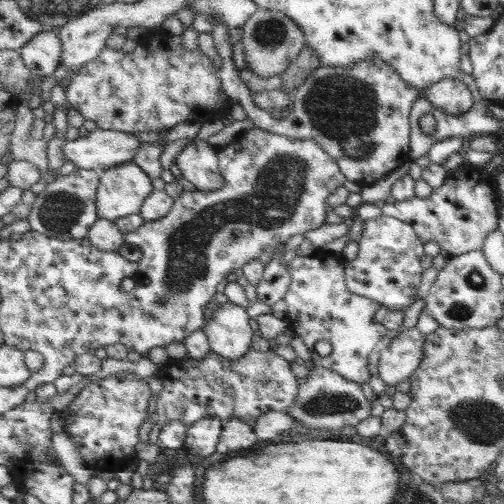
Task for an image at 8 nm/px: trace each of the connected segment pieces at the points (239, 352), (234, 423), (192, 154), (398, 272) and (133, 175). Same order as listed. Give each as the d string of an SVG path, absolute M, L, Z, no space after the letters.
M226 304L213 307L212 317L204 323L210 351L224 359L238 360L247 354L252 342L252 326L242 306Z
M238 419L223 421L223 432L217 450L220 454L248 450L258 442L255 429Z
M193 139L177 156L176 163L183 177L200 190L215 191L226 184L219 168L218 149L208 141Z
M380 215L376 219L363 220L363 231L355 235L359 250L353 261L345 263L345 283L350 292L357 297L368 298L384 305L390 310L401 311L418 300L418 287L422 280L424 268L420 264L420 257L425 254L423 242L416 236L414 229L405 222L392 216Z
M134 161L100 172L98 206L102 219L120 220L131 214L141 214L146 199L156 190L153 176L150 176Z

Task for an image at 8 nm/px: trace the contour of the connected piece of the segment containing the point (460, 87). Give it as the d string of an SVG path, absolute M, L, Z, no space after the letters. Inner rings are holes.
M446 79L428 86L422 90L422 97L451 115L466 113L474 104L470 90L459 79Z

